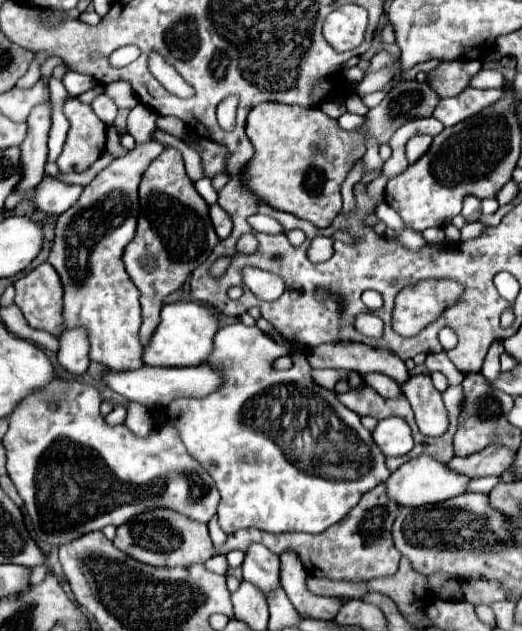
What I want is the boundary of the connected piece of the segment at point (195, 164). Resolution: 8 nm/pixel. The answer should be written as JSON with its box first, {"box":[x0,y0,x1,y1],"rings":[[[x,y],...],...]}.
{"box":[153,130,205,182],"rings":[[[155,130],[155,134],[153,134],[153,138],[155,140],[161,140],[161,142],[165,142],[165,146],[173,146],[173,148],[177,148],[183,156],[185,156],[185,166],[187,166],[187,174],[189,174],[189,178],[193,180],[193,182],[197,182],[199,178],[203,178],[205,174],[203,174],[203,162],[201,162],[201,156],[197,154],[197,152],[193,152],[189,146],[185,146],[181,140],[177,140],[175,136],[171,136],[171,134],[165,134],[163,130]]]}

